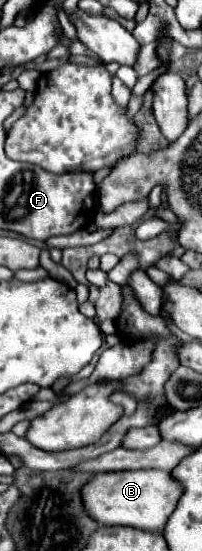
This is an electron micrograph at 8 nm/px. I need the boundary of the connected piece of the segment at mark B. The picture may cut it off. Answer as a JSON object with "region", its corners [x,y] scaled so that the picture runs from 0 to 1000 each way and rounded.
{"region":[[[634,851],[485,858],[426,884],[406,884],[426,927],[505,953],[644,953],[733,964],[802,960],[871,924],[881,906],[911,895],[911,884],[802,851]]]}

